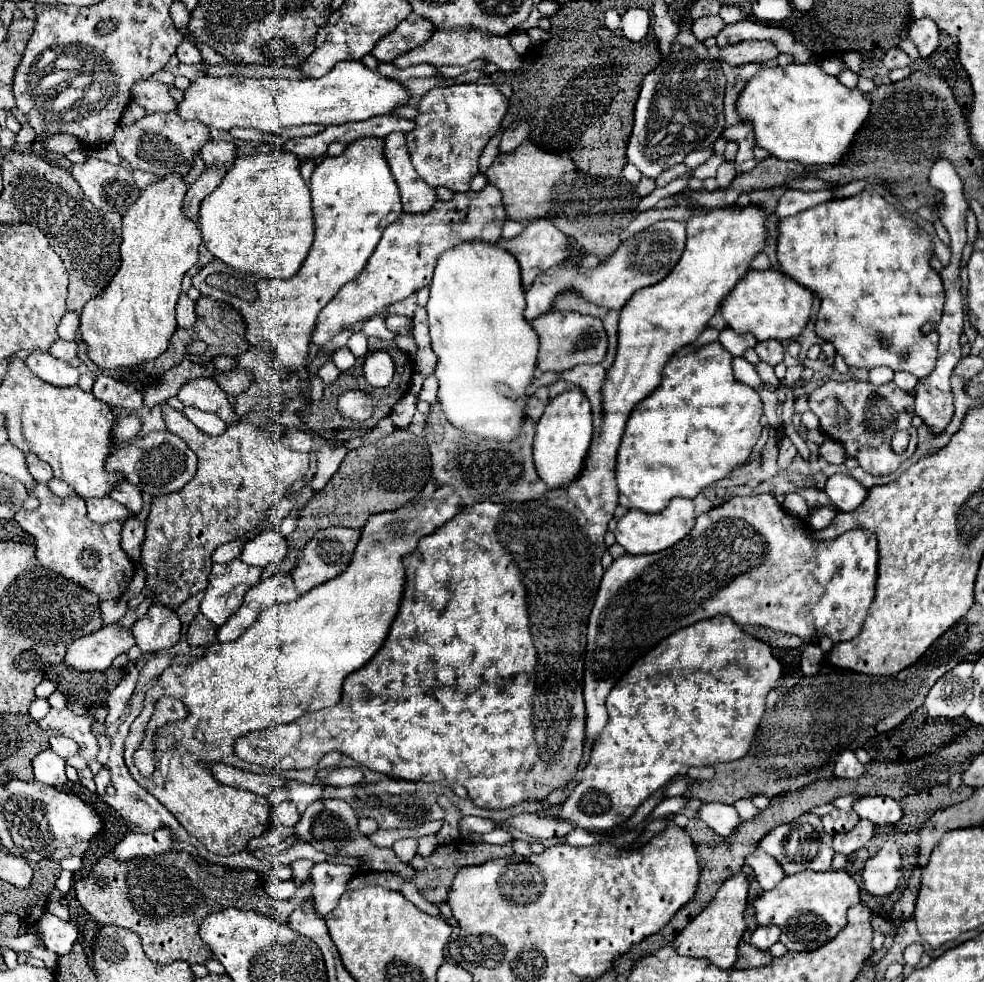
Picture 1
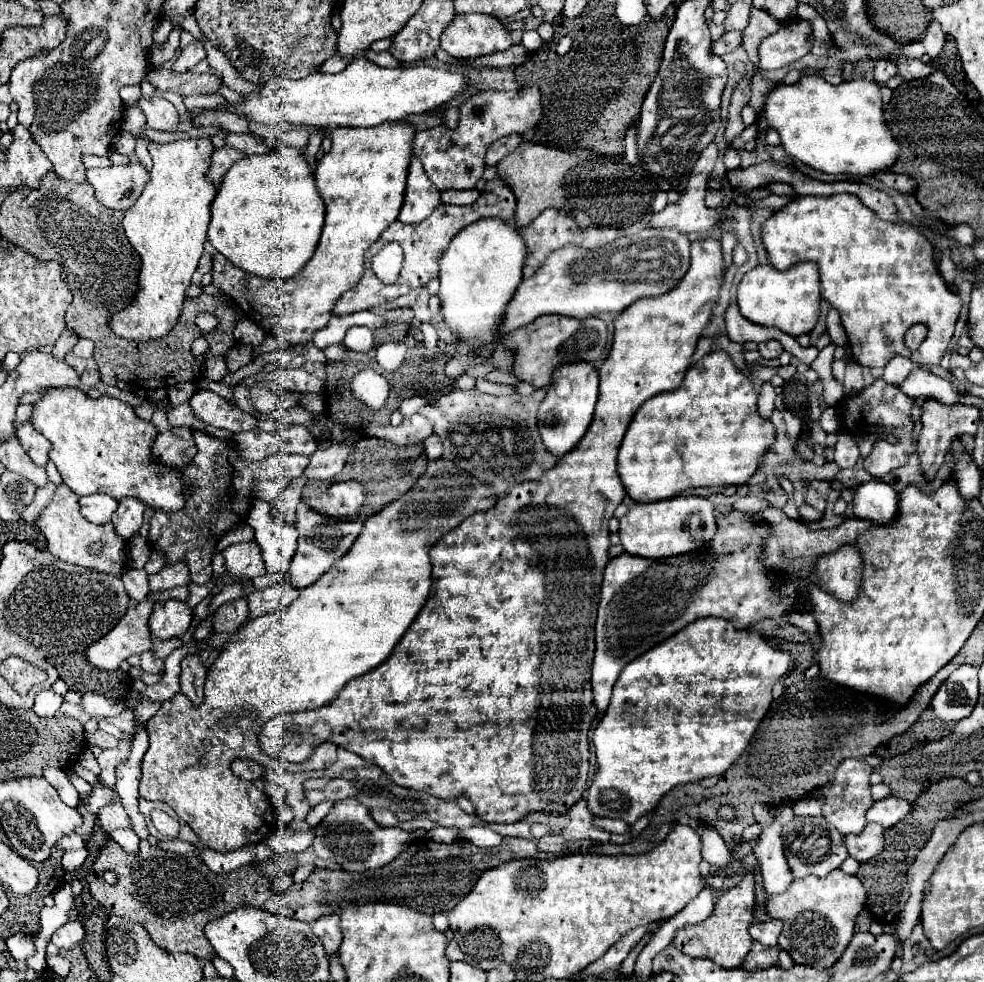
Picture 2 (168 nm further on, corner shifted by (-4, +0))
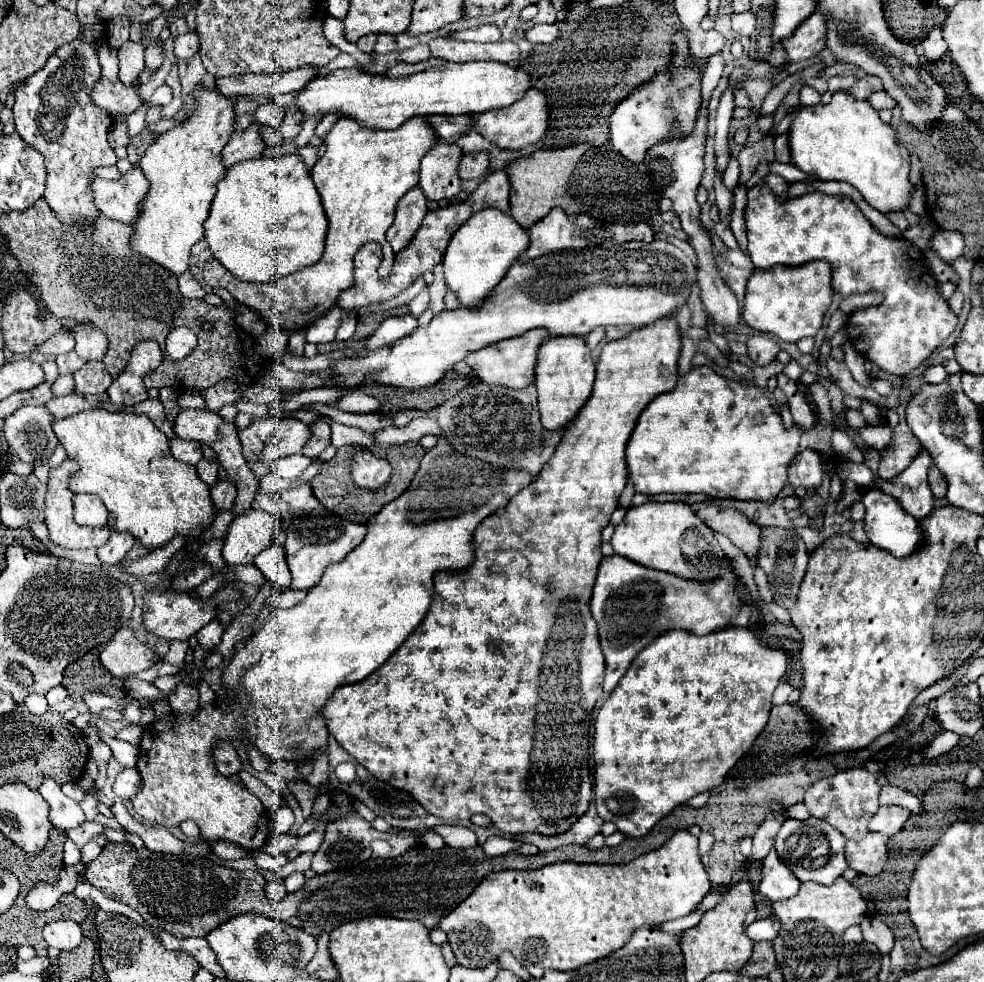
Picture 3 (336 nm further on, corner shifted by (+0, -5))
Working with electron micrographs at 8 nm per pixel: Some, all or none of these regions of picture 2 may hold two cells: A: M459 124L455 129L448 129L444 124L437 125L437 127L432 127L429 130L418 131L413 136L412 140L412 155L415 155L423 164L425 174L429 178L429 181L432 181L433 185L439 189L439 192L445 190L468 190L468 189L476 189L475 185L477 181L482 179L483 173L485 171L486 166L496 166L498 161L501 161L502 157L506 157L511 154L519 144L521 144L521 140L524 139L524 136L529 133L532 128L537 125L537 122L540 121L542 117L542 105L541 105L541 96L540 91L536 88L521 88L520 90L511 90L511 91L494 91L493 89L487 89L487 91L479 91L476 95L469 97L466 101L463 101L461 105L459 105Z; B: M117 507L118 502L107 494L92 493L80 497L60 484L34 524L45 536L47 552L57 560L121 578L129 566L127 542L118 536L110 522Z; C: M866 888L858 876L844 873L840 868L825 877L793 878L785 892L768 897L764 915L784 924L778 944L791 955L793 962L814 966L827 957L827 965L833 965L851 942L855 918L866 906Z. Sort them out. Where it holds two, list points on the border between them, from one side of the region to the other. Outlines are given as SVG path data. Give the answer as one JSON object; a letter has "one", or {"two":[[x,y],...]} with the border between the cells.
{"A":{"two":[[524,135],[514,132],[498,138],[486,151],[484,156],[486,165]]},"B":{"two":[[80,497],[79,510],[89,521],[96,524],[110,522]]},"C":"one"}

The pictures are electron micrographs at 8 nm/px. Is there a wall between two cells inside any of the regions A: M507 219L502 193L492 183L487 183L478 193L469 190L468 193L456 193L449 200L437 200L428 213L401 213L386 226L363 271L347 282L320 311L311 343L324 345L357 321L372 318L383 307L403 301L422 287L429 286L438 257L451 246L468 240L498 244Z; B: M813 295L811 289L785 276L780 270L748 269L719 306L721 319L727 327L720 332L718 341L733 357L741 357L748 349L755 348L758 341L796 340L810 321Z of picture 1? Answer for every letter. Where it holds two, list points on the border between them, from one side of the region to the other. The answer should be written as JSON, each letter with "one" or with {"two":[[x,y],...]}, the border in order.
{"A":"one","B":{"two":[[727,326],[739,333],[750,332],[757,341]]}}

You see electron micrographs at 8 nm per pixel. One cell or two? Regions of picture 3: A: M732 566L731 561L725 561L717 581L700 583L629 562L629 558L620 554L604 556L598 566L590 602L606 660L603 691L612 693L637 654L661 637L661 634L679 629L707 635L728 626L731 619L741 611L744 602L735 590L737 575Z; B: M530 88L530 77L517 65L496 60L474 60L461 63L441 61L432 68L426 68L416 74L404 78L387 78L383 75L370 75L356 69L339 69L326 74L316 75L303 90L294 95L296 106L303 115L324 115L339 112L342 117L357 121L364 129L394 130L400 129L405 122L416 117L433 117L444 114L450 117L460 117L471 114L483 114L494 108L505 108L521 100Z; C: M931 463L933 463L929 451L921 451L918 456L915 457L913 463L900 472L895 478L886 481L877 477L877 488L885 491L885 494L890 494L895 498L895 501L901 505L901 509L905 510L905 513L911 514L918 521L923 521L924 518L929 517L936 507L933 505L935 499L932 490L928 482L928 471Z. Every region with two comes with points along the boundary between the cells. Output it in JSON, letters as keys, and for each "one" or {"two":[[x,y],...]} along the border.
{"A":"one","B":"one","C":"one"}

